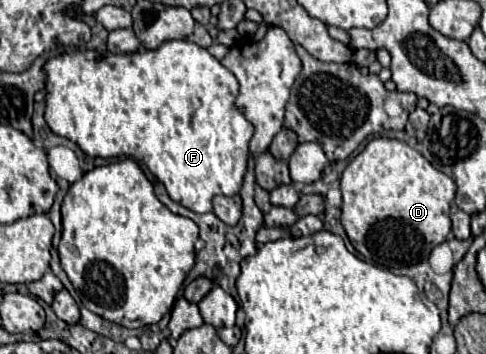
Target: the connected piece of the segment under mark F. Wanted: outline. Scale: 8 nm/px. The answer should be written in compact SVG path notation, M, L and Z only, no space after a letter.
M166 41L164 45L160 45L156 51L148 51L148 49L140 49L132 55L116 55L116 53L98 53L98 51L76 51L76 53L66 53L66 55L58 55L52 57L46 67L46 89L48 89L48 97L46 97L46 123L48 127L62 137L68 137L72 143L76 143L86 155L90 157L132 157L140 163L144 163L154 175L156 179L166 187L168 195L172 201L188 207L194 213L208 213L212 211L212 197L216 195L226 195L232 197L240 191L242 187L242 179L248 167L248 143L252 139L254 127L252 123L244 117L244 113L236 107L236 95L238 95L238 79L234 77L232 71L228 71L216 57L212 57L204 47L192 43L192 41Z

